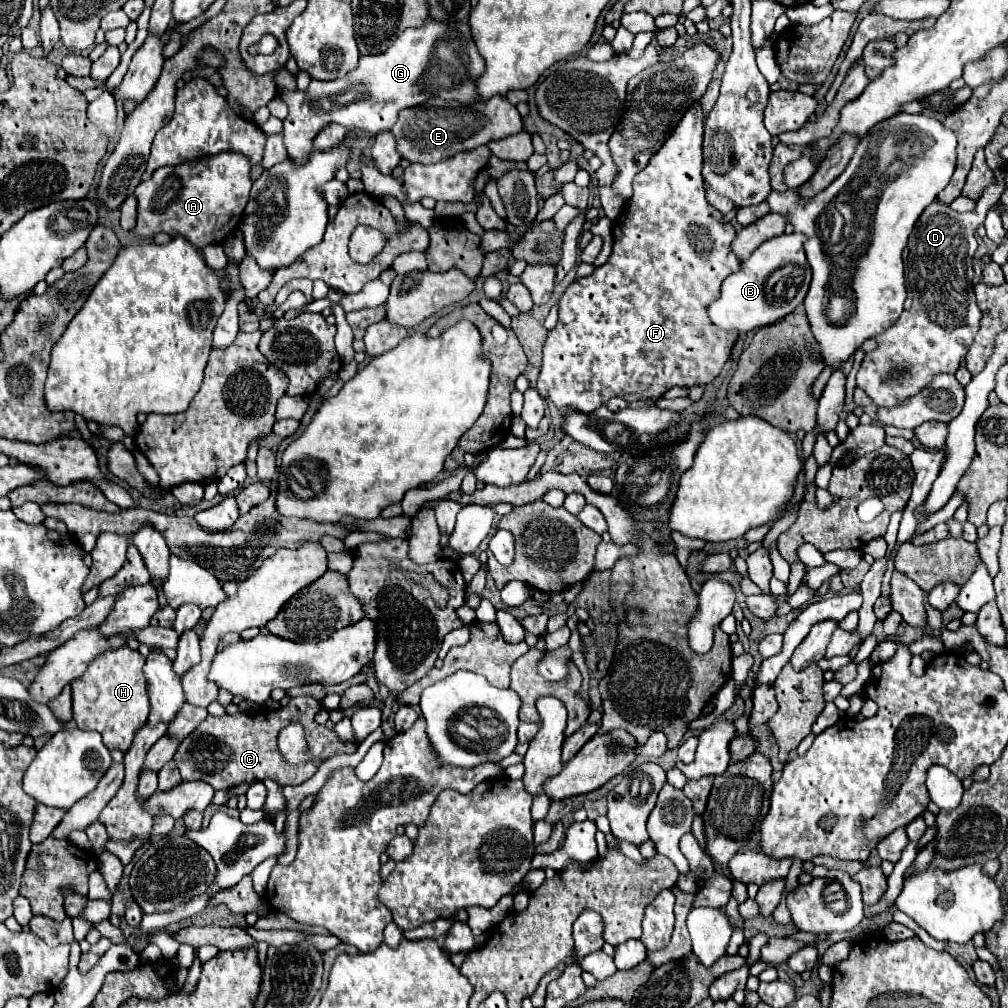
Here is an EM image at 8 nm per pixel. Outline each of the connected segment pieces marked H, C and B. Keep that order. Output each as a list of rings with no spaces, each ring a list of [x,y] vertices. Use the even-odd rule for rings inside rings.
[[[125,647],[107,649],[99,657],[95,657],[87,671],[71,683],[73,689],[73,719],[79,729],[93,729],[103,735],[103,743],[113,751],[127,751],[133,741],[135,731],[147,721],[149,715],[149,699],[147,699],[147,683],[143,675],[145,657],[139,651]],[[87,685],[95,685],[99,695],[95,701],[89,701],[83,693]]]
[[[291,697],[287,705],[283,705],[277,711],[255,711],[255,715],[223,715],[223,717],[207,717],[183,743],[179,743],[175,753],[175,763],[181,771],[183,781],[205,781],[213,789],[231,789],[239,787],[241,783],[255,783],[263,781],[265,777],[273,779],[281,787],[285,785],[299,785],[307,779],[311,779],[311,761],[303,767],[289,765],[283,755],[279,755],[277,747],[277,735],[283,727],[289,723],[301,723],[305,731],[305,741],[309,751],[321,759],[327,761],[341,753],[353,753],[357,747],[339,743],[335,731],[329,731],[323,725],[317,725],[313,721],[315,713],[321,709],[317,699],[311,697]]]
[[[783,233],[759,245],[757,251],[753,251],[751,257],[743,261],[741,271],[723,281],[721,297],[709,305],[711,321],[721,329],[737,329],[745,333],[771,325],[793,313],[795,307],[805,299],[811,281],[811,267],[803,249],[805,241],[807,237],[803,233]]]

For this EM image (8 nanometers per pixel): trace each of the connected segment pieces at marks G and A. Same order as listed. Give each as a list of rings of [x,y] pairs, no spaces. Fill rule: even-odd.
[[[427,19],[423,27],[403,31],[385,53],[361,57],[359,65],[343,79],[335,79],[331,83],[311,81],[305,91],[279,89],[277,95],[289,107],[289,115],[283,121],[287,159],[295,165],[307,163],[309,155],[313,153],[315,135],[331,123],[375,137],[395,125],[401,109],[415,107],[431,97],[475,103],[475,81],[481,71],[483,59],[471,39],[471,29],[467,21],[449,25]]]
[[[221,153],[187,161],[173,169],[157,169],[151,179],[143,181],[135,189],[139,209],[133,233],[153,239],[163,231],[171,237],[185,237],[199,249],[209,243],[223,243],[227,235],[237,229],[239,219],[243,217],[251,185],[251,163],[239,153]]]

